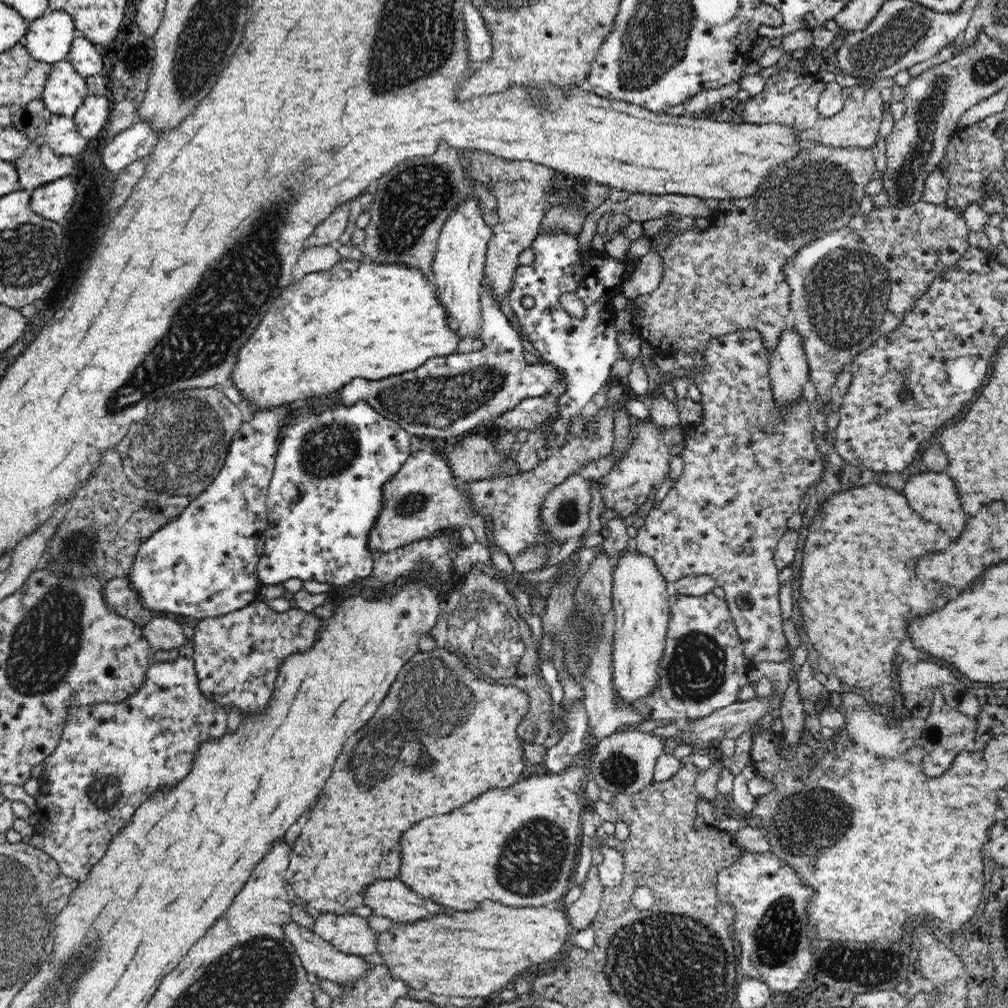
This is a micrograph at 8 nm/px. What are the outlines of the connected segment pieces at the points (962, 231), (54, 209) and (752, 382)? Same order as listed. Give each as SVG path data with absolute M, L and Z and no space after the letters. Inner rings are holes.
M924 200L916 202L916 204L889 204L881 209L873 208L870 212L859 212L856 216L853 216L847 226L828 232L826 235L813 240L813 242L805 244L788 261L784 271L789 287L791 288L789 305L791 315L794 317L793 328L801 334L803 340L802 344L807 356L808 366L810 367L809 375L814 385L816 385L817 390L815 406L817 406L819 410L822 410L826 404L830 403L830 399L826 399L826 392L830 392L830 388L836 383L838 374L840 374L842 370L850 372L850 362L854 360L854 357L858 356L860 352L868 350L872 342L878 340L878 336L882 336L882 334L886 334L886 332L890 332L891 329L894 329L901 321L901 316L904 315L904 312L922 296L923 291L930 288L930 284L934 282L934 278L946 272L946 268L950 268L955 261L962 258L963 254L968 249L968 233L970 233L970 231L961 213L950 209L945 204L932 204Z
M68 175L36 187L31 192L29 206L39 216L60 222L72 208L74 198L76 198L76 188Z
M740 328L732 333L722 334L722 336L714 336L707 345L706 352L706 366L708 368L700 368L700 372L692 378L692 384L700 389L700 400L698 403L702 405L702 415L704 420L700 426L696 426L696 432L700 432L702 436L688 436L688 442L684 452L680 453L682 461L684 461L684 472L680 474L678 482L670 488L666 498L660 502L660 506L652 510L646 508L644 525L637 530L636 548L638 552L646 554L652 558L654 563L658 566L658 571L662 574L666 583L676 583L678 580L685 578L685 576L696 575L710 575L716 580L717 586L726 592L726 602L729 606L732 621L736 626L738 635L743 644L743 652L745 657L753 664L758 662L775 662L780 664L784 662L790 654L788 642L784 637L783 632L783 618L782 610L780 609L779 589L781 587L779 574L774 563L774 554L779 543L779 540L784 536L788 528L788 520L794 514L798 514L798 506L806 488L816 482L822 476L824 464L818 458L818 446L814 444L814 426L808 418L808 406L806 400L802 400L798 406L792 408L792 412L788 414L788 420L784 422L784 418L780 416L780 406L776 402L776 397L773 396L773 388L769 379L769 358L770 353L762 342L761 333L756 328Z

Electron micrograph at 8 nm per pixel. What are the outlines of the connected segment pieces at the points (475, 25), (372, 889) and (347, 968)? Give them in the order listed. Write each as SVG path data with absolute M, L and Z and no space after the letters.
M469 1L463 8L465 33L467 40L467 57L469 62L477 64L492 56L492 39L486 28L482 15Z
M378 878L366 886L362 892L362 902L372 909L374 915L390 918L395 924L444 913L438 903L416 896L410 888L406 888L406 883Z
M291 921L284 924L284 935L286 935L286 940L292 943L292 946L296 949L304 968L309 973L312 972L312 974L317 975L320 979L327 978L338 984L354 984L354 980L358 980L358 976L366 976L366 972L371 968L370 963L366 962L361 955L346 954L336 949L312 930L297 922Z

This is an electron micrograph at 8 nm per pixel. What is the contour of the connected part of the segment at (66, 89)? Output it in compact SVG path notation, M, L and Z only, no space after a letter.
M70 60L51 65L50 77L43 89L43 104L47 115L74 117L90 95L86 79L77 74Z

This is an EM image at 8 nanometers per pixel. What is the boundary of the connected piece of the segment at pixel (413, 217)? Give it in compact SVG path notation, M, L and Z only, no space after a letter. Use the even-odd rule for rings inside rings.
M441 144L432 156L405 160L377 180L377 190L373 194L374 200L369 210L372 218L364 229L365 240L361 246L372 263L409 265L410 268L417 268L431 277L432 262L442 226L447 222L448 215L458 208L459 202L476 191L476 182L472 182L476 177L462 170L458 156L460 152L456 152L456 148Z

